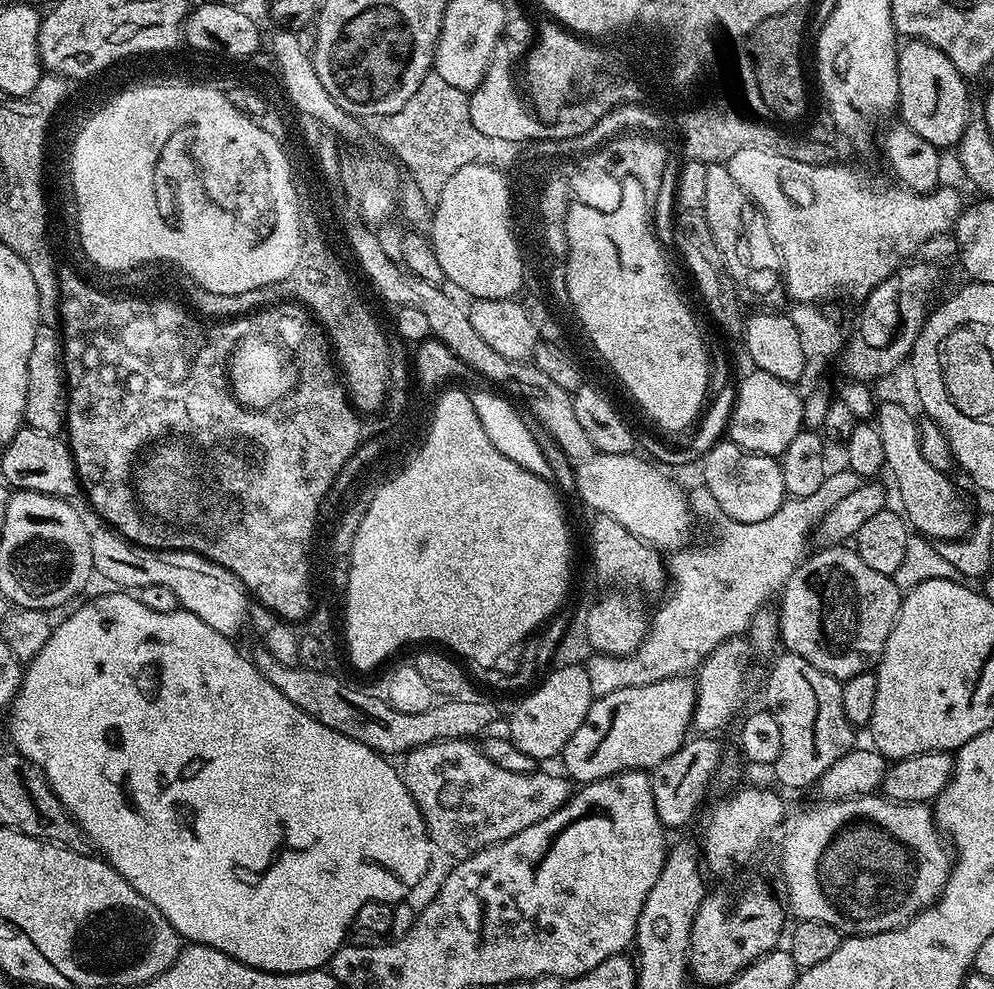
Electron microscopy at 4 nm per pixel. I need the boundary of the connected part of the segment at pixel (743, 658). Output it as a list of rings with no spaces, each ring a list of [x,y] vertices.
[[[733,638],[722,642],[703,661],[694,676],[696,705],[692,715],[692,728],[700,734],[720,734],[732,720],[732,715],[740,708],[744,695],[748,692],[748,652],[747,639]]]

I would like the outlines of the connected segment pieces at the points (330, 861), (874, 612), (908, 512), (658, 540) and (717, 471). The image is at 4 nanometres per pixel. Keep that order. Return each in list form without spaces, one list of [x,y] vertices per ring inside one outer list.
[[[124,590],[108,591],[112,592],[106,593],[105,596],[94,597],[89,604],[82,605],[77,612],[70,613],[61,624],[59,621],[53,627],[52,636],[46,642],[46,646],[42,646],[42,650],[38,650],[38,654],[33,660],[27,661],[20,677],[20,689],[16,691],[16,697],[6,709],[8,736],[12,739],[13,744],[11,747],[19,755],[31,760],[40,769],[40,773],[48,779],[48,785],[54,790],[54,794],[62,802],[62,806],[68,811],[69,816],[83,830],[84,835],[88,837],[94,848],[97,848],[95,851],[111,864],[113,870],[122,874],[122,878],[126,878],[126,882],[130,882],[130,886],[134,886],[134,890],[138,890],[138,894],[142,894],[142,898],[146,898],[146,902],[158,906],[162,918],[166,918],[166,922],[170,922],[170,926],[174,926],[174,930],[185,941],[193,944],[205,944],[214,950],[222,950],[222,954],[263,972],[315,972],[323,969],[331,961],[340,945],[349,939],[352,919],[358,914],[358,910],[362,910],[362,906],[366,906],[366,902],[381,900],[387,904],[395,905],[397,902],[407,901],[412,887],[427,874],[428,867],[432,864],[434,845],[428,836],[424,819],[410,794],[410,790],[406,790],[403,775],[398,771],[397,765],[396,768],[392,765],[395,763],[389,757],[374,751],[370,746],[366,746],[346,734],[338,734],[338,730],[330,730],[330,726],[322,726],[322,722],[318,722],[314,718],[310,718],[310,714],[298,710],[298,706],[294,706],[294,702],[290,702],[290,698],[286,698],[286,694],[282,694],[282,690],[278,690],[272,685],[245,653],[243,656],[232,645],[235,643],[229,637],[218,634],[218,630],[214,630],[214,626],[206,626],[206,622],[202,622],[202,618],[183,610],[174,612],[150,610],[147,606],[142,606],[139,595],[129,594]]]
[[[824,546],[790,574],[779,593],[780,640],[789,652],[806,658],[810,666],[830,674],[838,681],[846,681],[863,672],[871,672],[882,658],[886,638],[898,618],[902,592],[895,585],[893,577],[878,574],[878,570],[866,566],[852,546]]]
[[[881,403],[876,409],[874,420],[880,429],[884,463],[887,471],[892,471],[892,476],[896,479],[907,523],[920,536],[936,542],[956,540],[966,535],[974,521],[972,508],[968,505],[967,498],[956,489],[955,482],[951,480],[953,477],[942,470],[934,470],[934,466],[922,458],[920,439],[916,433],[917,417],[902,410],[900,406]]]
[[[593,451],[590,458],[575,465],[576,492],[586,507],[593,508],[593,513],[614,518],[614,522],[626,526],[626,530],[639,540],[672,554],[689,543],[688,535],[692,532],[694,517],[688,497],[685,489],[680,489],[664,473],[667,471],[663,467],[636,455],[632,452],[606,454]]]
[[[717,442],[702,457],[702,484],[714,494],[723,515],[729,520],[752,523],[769,518],[786,499],[782,482],[781,461],[774,456],[763,456],[742,450],[731,442]]]

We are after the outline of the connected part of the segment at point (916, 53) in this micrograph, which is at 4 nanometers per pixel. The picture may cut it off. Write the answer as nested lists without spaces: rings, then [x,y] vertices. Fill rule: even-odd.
[[[909,39],[899,45],[896,54],[898,70],[898,90],[900,102],[898,116],[914,134],[926,138],[935,148],[955,149],[960,143],[968,121],[968,84],[969,81],[942,54],[942,50],[928,44],[925,40]]]

